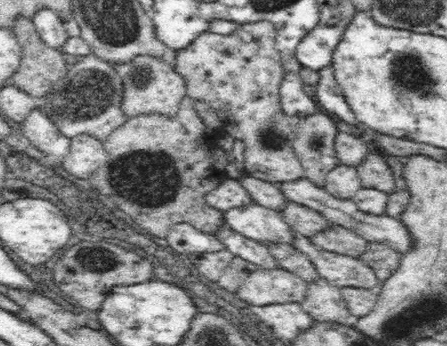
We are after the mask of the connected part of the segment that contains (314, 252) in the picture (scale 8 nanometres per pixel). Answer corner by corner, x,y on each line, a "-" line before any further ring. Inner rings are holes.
295,233
292,243
296,249
309,257
320,278
343,287
378,289
380,280
373,269
362,260
349,255
337,254
314,246
310,239

